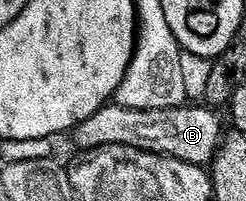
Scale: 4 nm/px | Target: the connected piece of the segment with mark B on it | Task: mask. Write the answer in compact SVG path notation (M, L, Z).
M108 103L74 129L76 150L124 145L150 153L163 153L166 157L181 159L185 163L210 166L224 139L225 128L223 129L223 121L215 114L218 112L214 108L202 104L193 105L185 104L180 109L137 111Z

